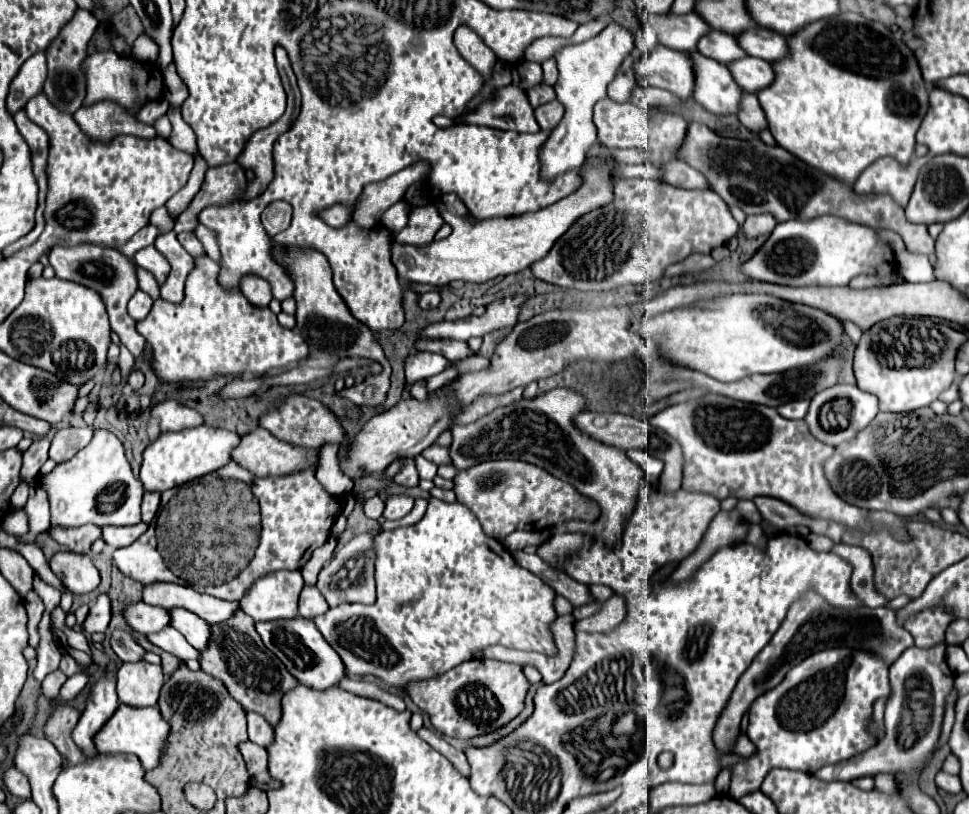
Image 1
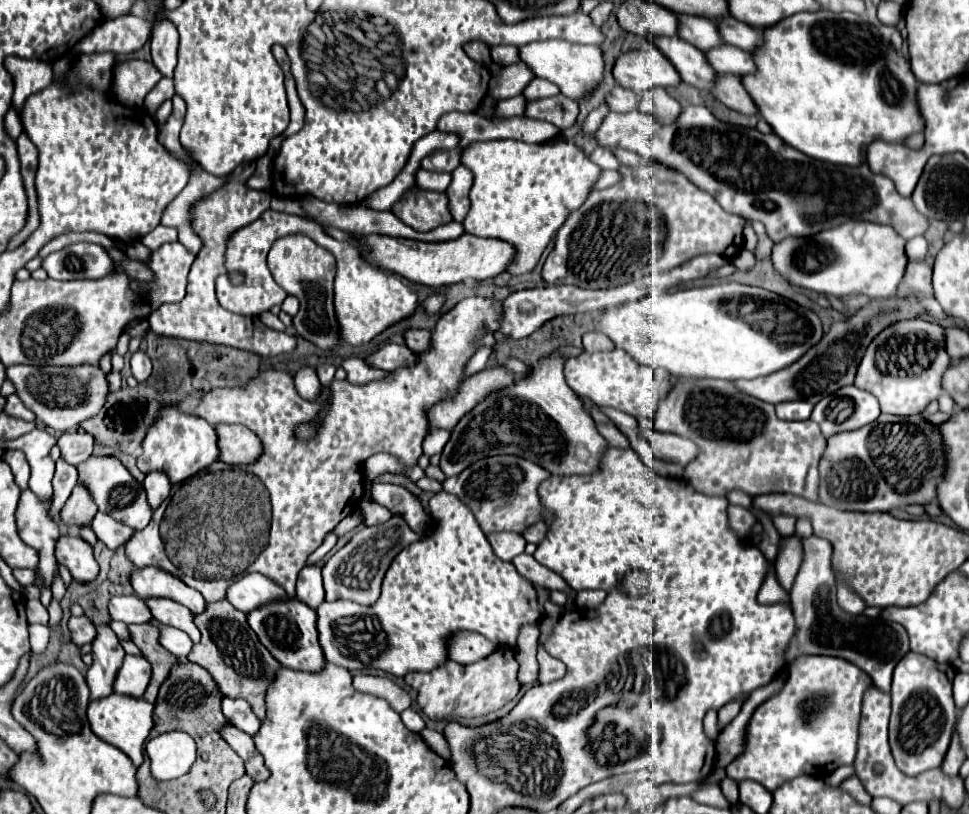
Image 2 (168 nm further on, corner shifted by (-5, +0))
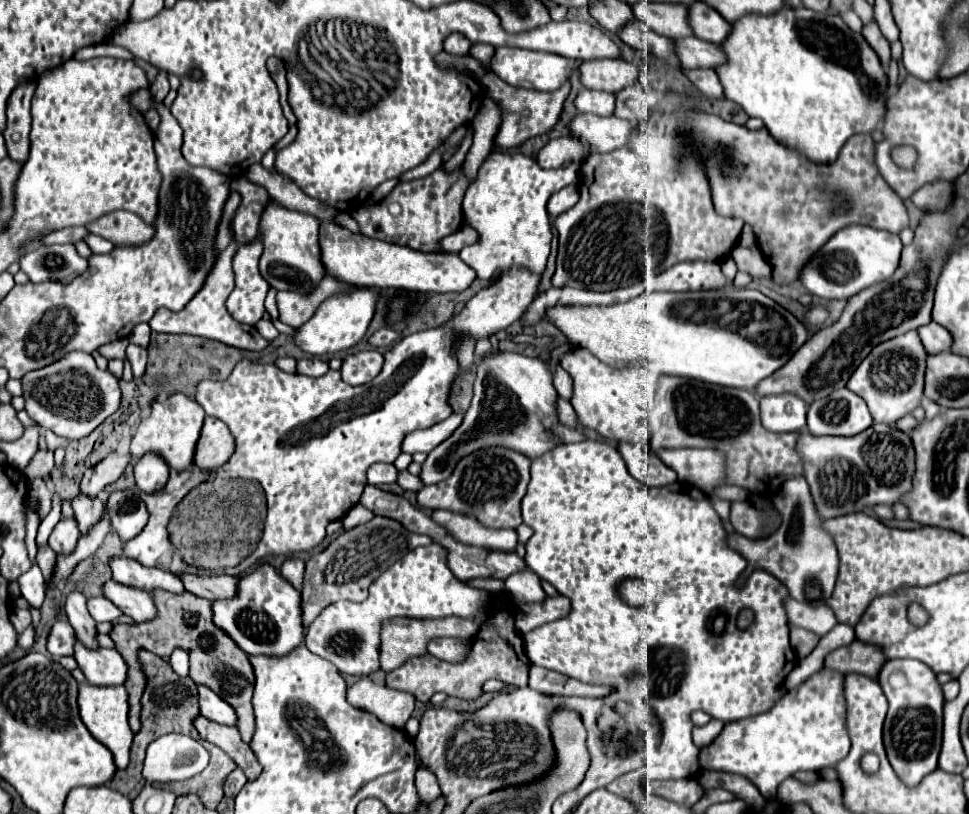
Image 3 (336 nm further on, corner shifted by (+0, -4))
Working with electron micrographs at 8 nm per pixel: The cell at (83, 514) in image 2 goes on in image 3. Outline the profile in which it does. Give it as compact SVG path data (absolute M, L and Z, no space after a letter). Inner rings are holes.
M116 452L106 456L100 464L84 472L84 478L80 482L80 494L90 498L98 496L110 482L116 482L120 478L128 462L130 462L130 456L120 456Z

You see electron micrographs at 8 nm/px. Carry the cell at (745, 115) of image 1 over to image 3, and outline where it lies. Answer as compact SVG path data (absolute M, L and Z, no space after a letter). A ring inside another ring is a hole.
M686 70L686 78L708 98L724 98L724 88L720 84L720 78L714 70Z

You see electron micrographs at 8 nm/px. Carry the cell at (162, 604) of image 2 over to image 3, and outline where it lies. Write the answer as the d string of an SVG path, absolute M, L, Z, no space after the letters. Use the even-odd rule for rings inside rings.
M110 580L104 586L104 596L108 600L112 600L118 608L122 608L122 612L126 616L134 618L136 622L150 622L150 620L154 620L158 616L154 598L146 590L122 586L122 584Z

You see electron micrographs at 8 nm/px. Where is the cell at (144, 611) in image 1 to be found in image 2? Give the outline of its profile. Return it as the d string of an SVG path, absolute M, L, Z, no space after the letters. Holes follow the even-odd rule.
M113 596L109 616L111 620L121 620L125 624L143 624L151 618L151 612L139 596Z

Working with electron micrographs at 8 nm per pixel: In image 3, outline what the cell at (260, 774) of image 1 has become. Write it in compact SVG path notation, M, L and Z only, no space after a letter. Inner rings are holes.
M198 716L198 720L194 720L194 726L204 740L222 748L238 764L238 768L244 770L248 780L256 780L256 776L260 774L260 764L256 756L250 752L250 746L242 740L238 728L210 722L204 716Z

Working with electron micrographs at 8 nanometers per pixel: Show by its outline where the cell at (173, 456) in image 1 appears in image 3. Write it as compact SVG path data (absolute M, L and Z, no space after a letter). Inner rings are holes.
M174 394L168 398L168 406L162 406L158 402L152 404L152 414L144 418L132 438L130 454L134 460L140 460L146 454L158 454L166 460L166 464L174 470L188 470L194 466L194 454L196 444L200 440L200 430L204 424L204 412L202 406L196 404L196 400L190 400L184 394Z

